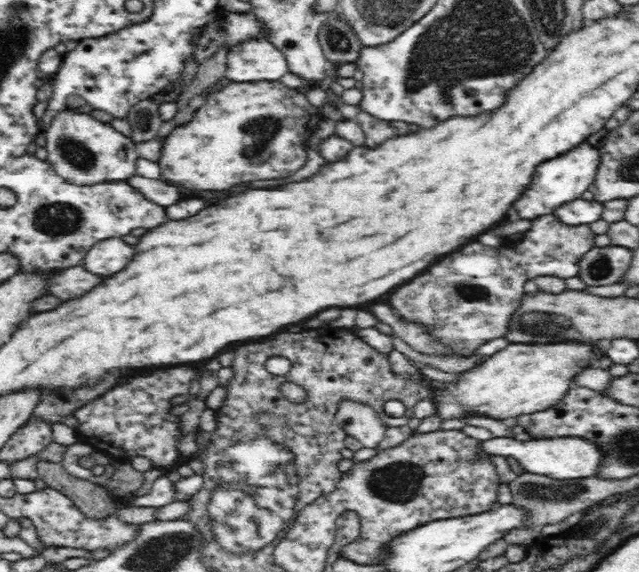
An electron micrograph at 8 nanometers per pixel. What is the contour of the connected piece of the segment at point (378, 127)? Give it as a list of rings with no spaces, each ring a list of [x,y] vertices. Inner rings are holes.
[[[367,112],[357,114],[354,120],[361,124],[363,134],[365,134],[365,144],[369,148],[379,146],[387,138],[409,134],[409,124],[405,124],[405,122],[381,122],[379,118],[375,118],[375,116],[367,114]]]

